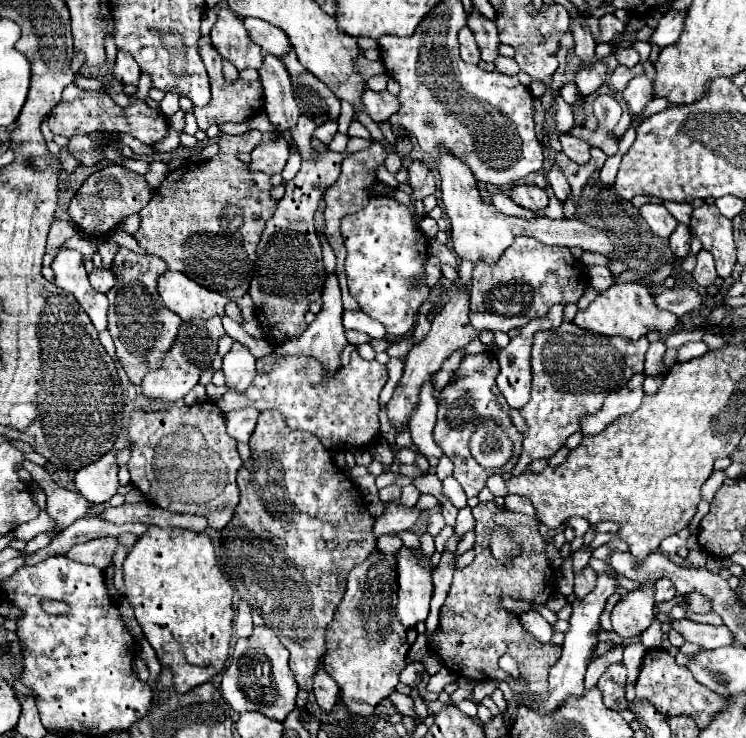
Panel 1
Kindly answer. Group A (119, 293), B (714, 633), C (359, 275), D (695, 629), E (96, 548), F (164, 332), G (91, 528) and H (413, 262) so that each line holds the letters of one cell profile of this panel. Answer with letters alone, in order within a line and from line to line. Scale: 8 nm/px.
A F
B D
C H
E
G

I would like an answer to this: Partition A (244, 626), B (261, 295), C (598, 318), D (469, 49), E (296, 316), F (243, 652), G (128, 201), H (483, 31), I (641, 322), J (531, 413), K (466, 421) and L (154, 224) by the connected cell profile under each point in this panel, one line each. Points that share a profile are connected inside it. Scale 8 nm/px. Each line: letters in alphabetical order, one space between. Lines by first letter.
A
B E
C I
D
F
G
H
J
K
L

